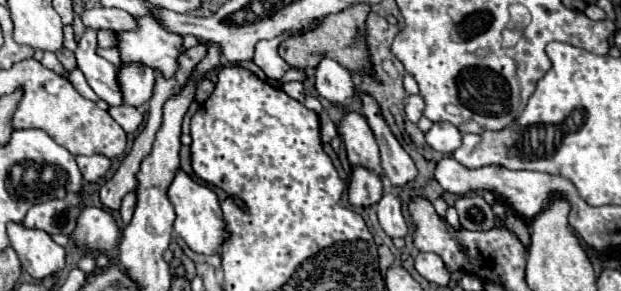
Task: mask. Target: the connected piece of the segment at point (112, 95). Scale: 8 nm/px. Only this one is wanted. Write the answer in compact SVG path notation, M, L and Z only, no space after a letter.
M85 30L75 50L79 70L85 74L89 86L95 90L95 94L101 100L105 100L109 106L121 106L123 94L117 82L117 68L105 58L97 56L95 48L97 48L97 32Z

